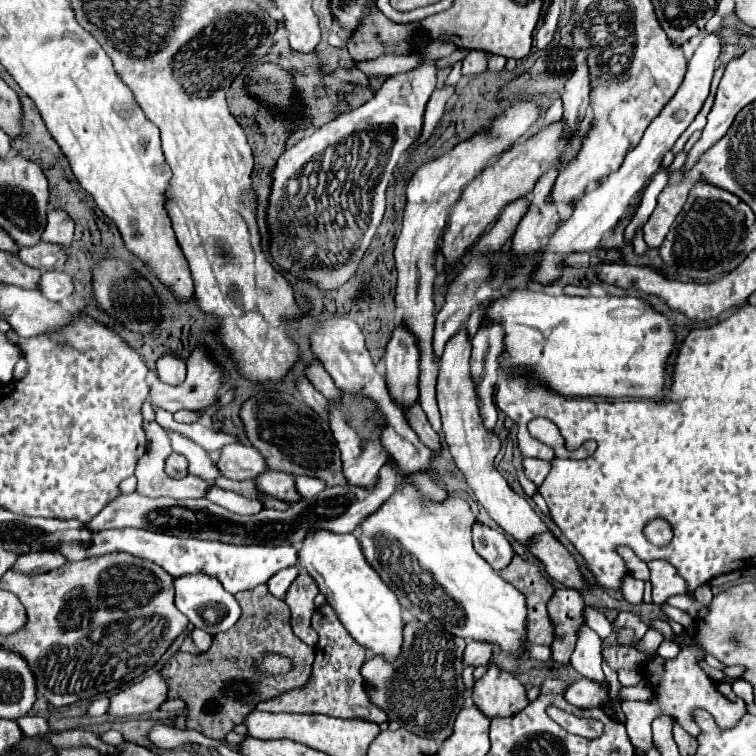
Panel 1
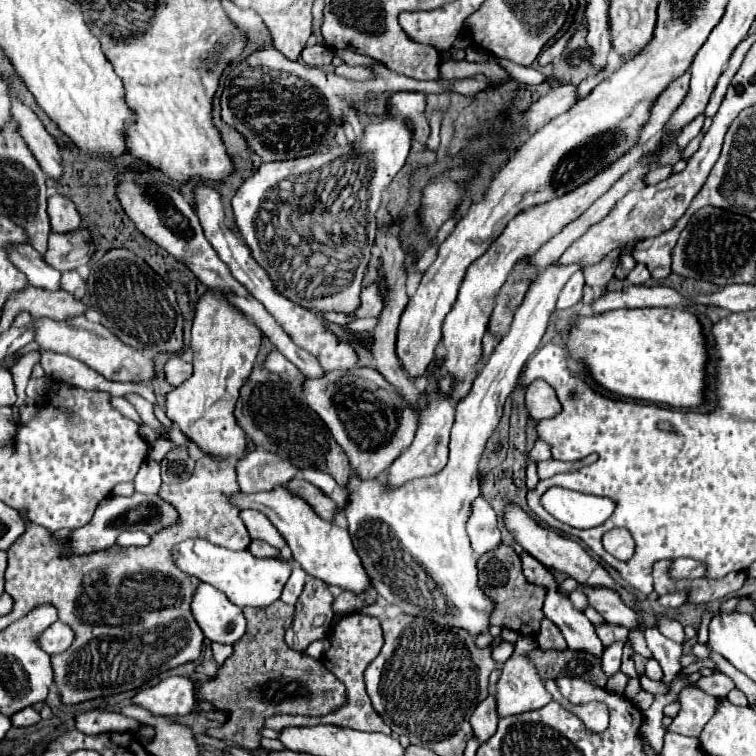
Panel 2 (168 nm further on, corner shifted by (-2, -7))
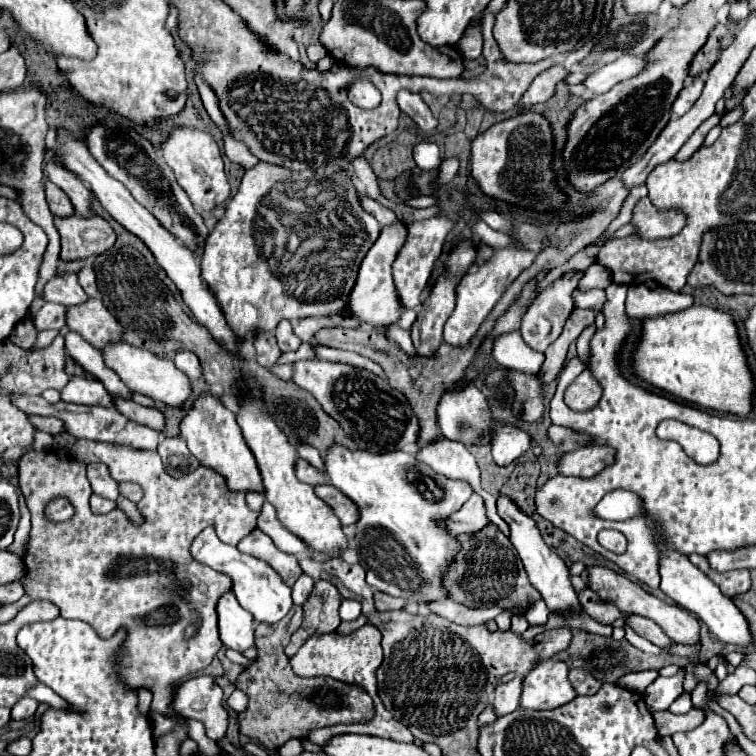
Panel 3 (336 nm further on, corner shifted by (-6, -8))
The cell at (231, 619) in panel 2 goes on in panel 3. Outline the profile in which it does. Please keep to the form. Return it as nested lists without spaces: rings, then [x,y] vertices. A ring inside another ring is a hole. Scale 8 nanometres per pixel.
[[[225,593],[217,605],[219,615],[219,633],[223,645],[243,653],[255,645],[255,619],[245,611],[233,593]]]

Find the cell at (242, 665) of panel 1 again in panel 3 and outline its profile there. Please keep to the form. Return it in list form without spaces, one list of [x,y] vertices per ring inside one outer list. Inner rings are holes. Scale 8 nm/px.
[[[295,607],[285,619],[275,625],[259,623],[255,629],[255,647],[259,649],[257,661],[247,667],[239,679],[237,689],[249,695],[247,711],[239,713],[239,731],[259,741],[269,751],[277,751],[289,739],[307,739],[309,731],[339,723],[371,721],[375,715],[373,699],[359,685],[347,685],[331,677],[297,677],[289,665],[289,657],[283,653],[295,629],[303,619],[301,607]]]

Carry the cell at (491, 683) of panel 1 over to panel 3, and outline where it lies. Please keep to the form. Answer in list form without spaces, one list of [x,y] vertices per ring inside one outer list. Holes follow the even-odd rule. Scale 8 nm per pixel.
[[[559,659],[541,661],[525,675],[521,707],[523,709],[555,709],[577,697],[569,681],[569,667]]]

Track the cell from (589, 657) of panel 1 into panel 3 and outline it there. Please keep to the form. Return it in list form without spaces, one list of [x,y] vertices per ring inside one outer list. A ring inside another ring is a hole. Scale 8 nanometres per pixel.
[[[507,495],[497,497],[497,513],[509,525],[511,543],[519,551],[519,557],[521,557],[521,561],[525,565],[525,571],[527,571],[533,587],[541,593],[541,597],[547,603],[549,611],[579,611],[581,605],[579,605],[577,593],[575,593],[575,589],[573,589],[573,585],[569,581],[569,569],[563,563],[563,559],[545,545],[537,523],[529,515],[525,515]]]

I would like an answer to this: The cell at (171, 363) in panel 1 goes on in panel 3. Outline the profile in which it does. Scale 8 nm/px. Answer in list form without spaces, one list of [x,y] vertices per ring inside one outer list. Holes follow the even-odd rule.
[[[179,351],[175,355],[175,365],[187,373],[189,379],[199,379],[201,377],[201,365],[199,365],[199,359],[193,351]]]

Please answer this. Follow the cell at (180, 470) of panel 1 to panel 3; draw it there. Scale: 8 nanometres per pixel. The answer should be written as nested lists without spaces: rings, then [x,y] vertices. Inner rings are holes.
[[[167,437],[159,443],[157,453],[163,459],[165,471],[173,477],[181,477],[187,475],[191,471],[195,471],[199,467],[199,461],[191,455],[191,451],[187,449],[185,441],[181,437]]]

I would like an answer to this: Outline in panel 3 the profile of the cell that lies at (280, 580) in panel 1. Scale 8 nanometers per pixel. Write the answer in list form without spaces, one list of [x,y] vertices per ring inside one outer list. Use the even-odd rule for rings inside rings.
[[[301,575],[293,585],[293,603],[303,605],[307,601],[307,597],[311,595],[313,585],[315,585],[315,581],[309,575]]]

